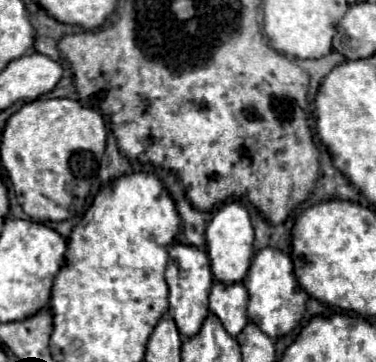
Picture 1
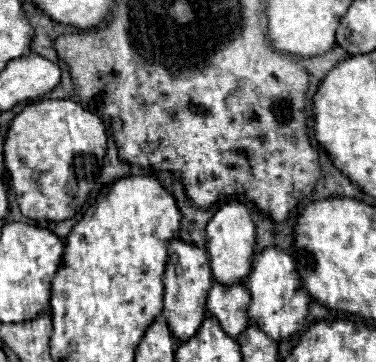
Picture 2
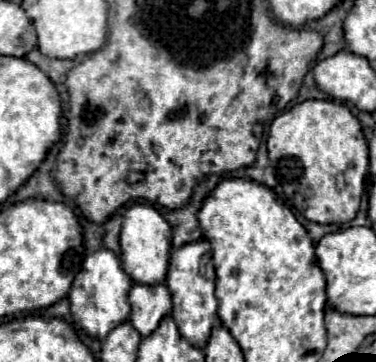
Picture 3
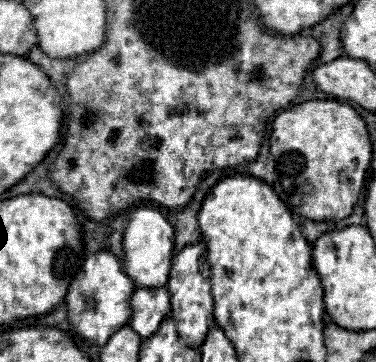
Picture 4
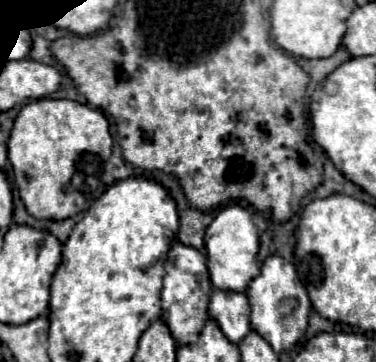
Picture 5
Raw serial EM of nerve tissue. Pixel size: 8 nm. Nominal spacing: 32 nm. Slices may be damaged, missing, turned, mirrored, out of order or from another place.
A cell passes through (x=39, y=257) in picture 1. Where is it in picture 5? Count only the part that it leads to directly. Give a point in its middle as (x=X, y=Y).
(x=13, y=285)

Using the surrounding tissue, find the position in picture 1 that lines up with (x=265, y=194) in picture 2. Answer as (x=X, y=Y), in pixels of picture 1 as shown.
(x=266, y=196)

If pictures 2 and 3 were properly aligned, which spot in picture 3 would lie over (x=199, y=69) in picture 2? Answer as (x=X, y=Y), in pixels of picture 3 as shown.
(x=178, y=68)

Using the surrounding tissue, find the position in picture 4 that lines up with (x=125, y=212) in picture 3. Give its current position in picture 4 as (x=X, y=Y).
(x=131, y=213)

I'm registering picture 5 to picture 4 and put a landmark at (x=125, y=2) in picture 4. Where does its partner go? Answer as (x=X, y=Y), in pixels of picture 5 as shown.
(x=249, y=3)

